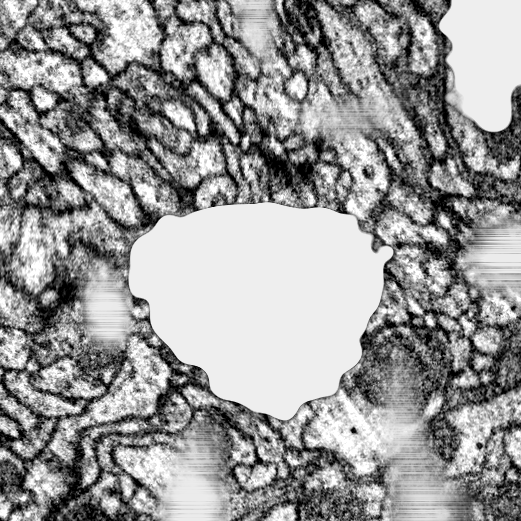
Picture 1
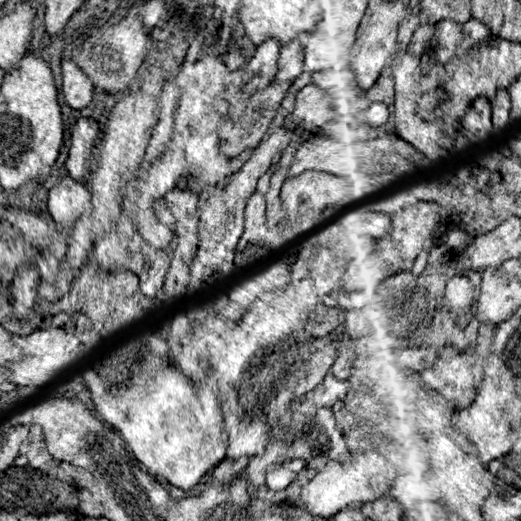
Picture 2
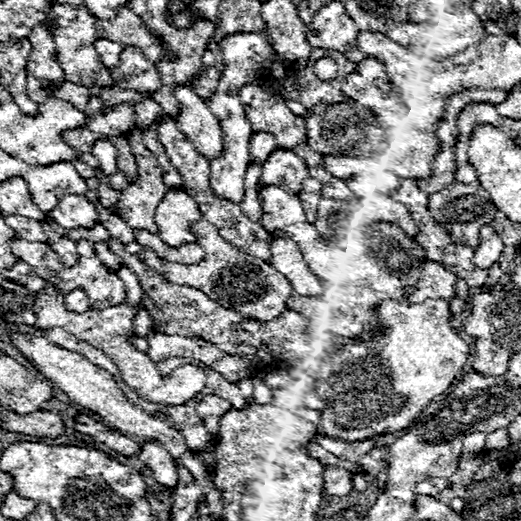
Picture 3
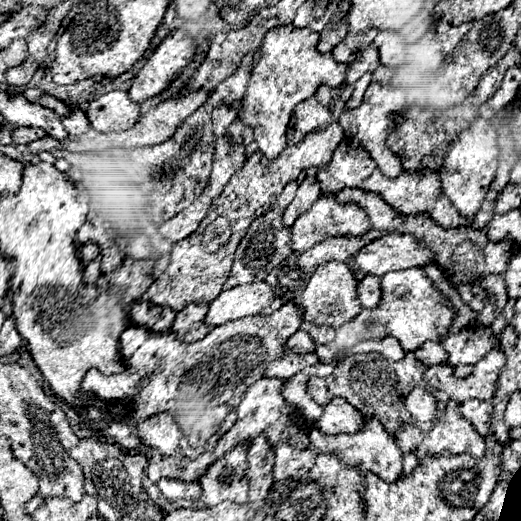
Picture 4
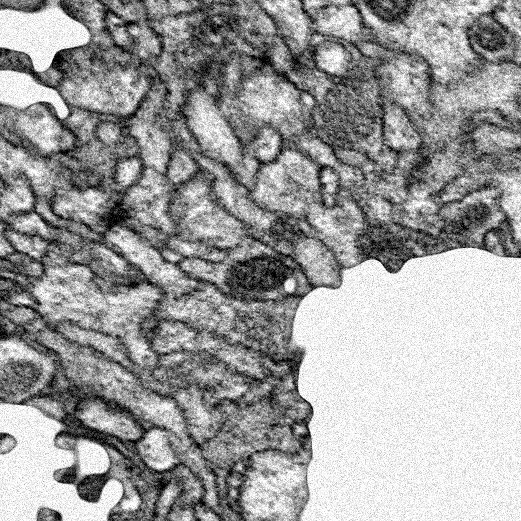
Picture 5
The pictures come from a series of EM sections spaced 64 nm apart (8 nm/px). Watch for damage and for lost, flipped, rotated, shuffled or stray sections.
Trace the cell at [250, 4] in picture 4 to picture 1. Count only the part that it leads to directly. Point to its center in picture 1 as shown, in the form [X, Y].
[391, 34]

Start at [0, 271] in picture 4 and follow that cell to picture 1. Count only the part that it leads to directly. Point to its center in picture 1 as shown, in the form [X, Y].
[488, 339]

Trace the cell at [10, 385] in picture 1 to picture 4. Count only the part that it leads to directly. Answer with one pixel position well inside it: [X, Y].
[378, 452]

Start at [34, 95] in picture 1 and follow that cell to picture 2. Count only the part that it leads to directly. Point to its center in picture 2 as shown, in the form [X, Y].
[479, 115]

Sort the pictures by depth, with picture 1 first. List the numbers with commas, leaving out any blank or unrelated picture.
1, 3, 2, 5, 4

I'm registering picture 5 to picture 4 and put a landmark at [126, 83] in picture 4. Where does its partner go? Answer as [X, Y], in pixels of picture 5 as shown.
[128, 445]

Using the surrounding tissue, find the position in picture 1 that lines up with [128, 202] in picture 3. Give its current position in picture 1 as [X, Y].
[204, 143]

